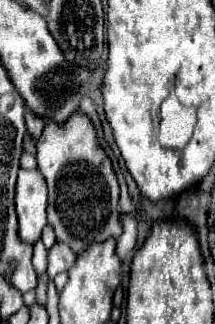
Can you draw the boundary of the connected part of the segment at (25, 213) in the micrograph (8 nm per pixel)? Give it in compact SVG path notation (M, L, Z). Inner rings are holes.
M20 170L16 182L18 232L24 242L34 244L46 226L46 184L38 170Z

